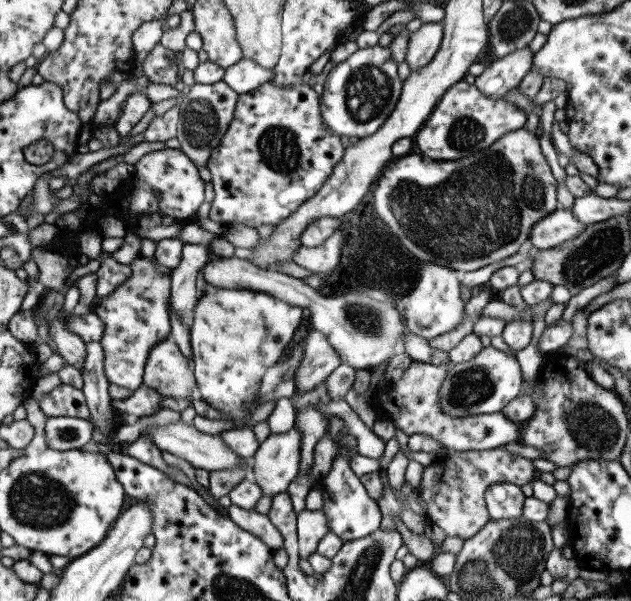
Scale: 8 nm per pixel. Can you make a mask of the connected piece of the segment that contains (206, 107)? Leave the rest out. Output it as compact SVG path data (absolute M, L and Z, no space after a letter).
M222 80L209 84L193 83L186 90L186 96L178 104L176 139L179 141L179 148L182 153L195 166L207 166L210 151L218 145L225 129L231 122L232 113L239 95L234 93Z

